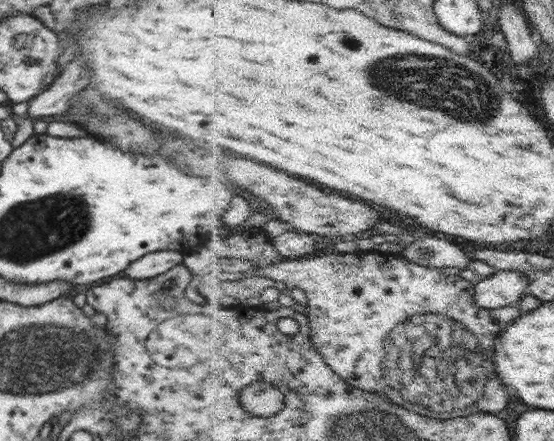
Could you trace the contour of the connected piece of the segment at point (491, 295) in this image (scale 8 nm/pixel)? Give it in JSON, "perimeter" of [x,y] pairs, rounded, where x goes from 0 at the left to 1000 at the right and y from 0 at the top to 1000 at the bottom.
{"perimeter":[[[904,615],[861,644],[863,692],[879,707],[930,696],[957,662],[960,635],[944,615]]]}

